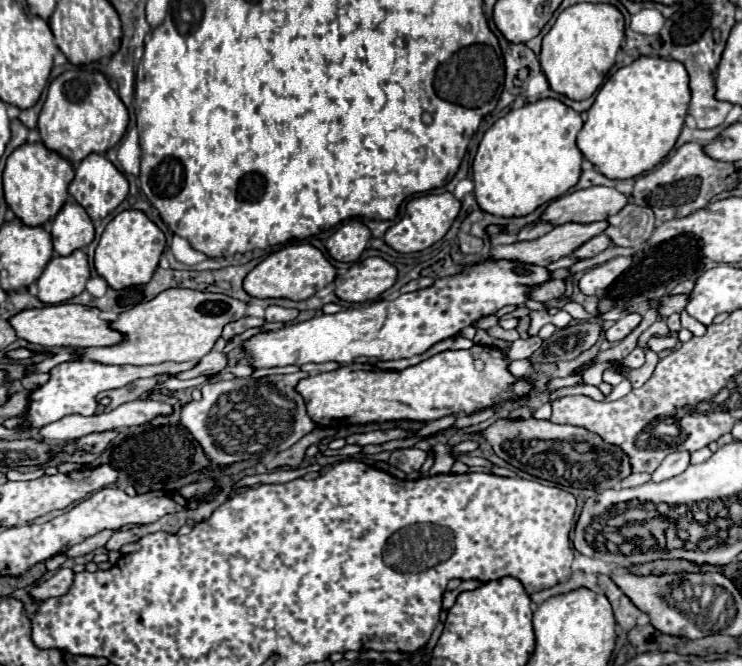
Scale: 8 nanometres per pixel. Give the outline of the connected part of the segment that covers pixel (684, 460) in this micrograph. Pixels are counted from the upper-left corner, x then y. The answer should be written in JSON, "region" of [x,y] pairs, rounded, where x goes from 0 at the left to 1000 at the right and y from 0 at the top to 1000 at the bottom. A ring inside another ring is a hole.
{"region":[[[907,679],[907,682],[902,682],[885,700],[885,706],[877,712],[877,721],[891,724],[891,721],[899,721],[899,718],[907,718],[907,715],[918,712],[929,700],[929,688],[931,688],[929,679]]]}

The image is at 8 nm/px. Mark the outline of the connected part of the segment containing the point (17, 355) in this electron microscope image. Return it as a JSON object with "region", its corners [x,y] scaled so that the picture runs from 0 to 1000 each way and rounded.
{"region":[[[18,523],[18,526],[9,526],[7,535],[12,541],[36,541],[36,538],[44,538],[50,529],[47,526],[39,526],[39,523]]]}

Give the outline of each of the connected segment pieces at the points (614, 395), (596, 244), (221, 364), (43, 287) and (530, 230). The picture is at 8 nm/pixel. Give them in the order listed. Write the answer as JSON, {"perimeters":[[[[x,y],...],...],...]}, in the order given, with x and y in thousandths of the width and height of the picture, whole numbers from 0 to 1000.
{"perimeters":[[[[840,571],[837,577],[826,580],[823,592],[815,595],[815,601],[834,601],[837,595],[842,595],[842,592],[848,592],[848,589],[850,589],[850,574],[848,574],[848,571]]],[[[807,351],[807,354],[799,354],[796,360],[791,360],[788,366],[783,366],[783,369],[770,381],[770,387],[796,387],[796,384],[813,378],[818,369],[821,369],[821,357],[818,357],[815,351]]],[[[282,529],[265,544],[265,550],[260,550],[257,556],[233,562],[233,565],[244,568],[244,571],[252,571],[252,568],[263,568],[263,565],[271,565],[271,562],[290,562],[290,559],[301,556],[303,550],[306,550],[306,541],[298,529]]],[[[101,375],[93,384],[74,384],[50,420],[50,447],[61,456],[82,456],[96,450],[115,435],[120,414],[120,393],[112,375]]],[[[716,336],[716,339],[708,339],[699,351],[697,351],[697,360],[721,360],[721,357],[729,357],[732,351],[743,348],[745,345],[745,336]]]]}

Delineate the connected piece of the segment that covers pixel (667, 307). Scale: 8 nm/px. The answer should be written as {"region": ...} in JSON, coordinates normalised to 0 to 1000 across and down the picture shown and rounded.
{"region":[[[915,441],[915,444],[896,444],[891,453],[891,462],[888,462],[888,471],[894,474],[894,477],[899,477],[899,474],[904,474],[904,471],[910,471],[910,468],[918,468],[920,462],[923,462],[923,456],[926,456],[926,444],[923,441]]]}

